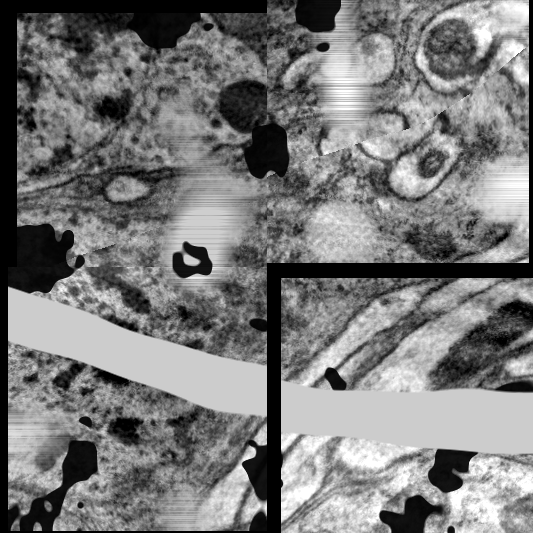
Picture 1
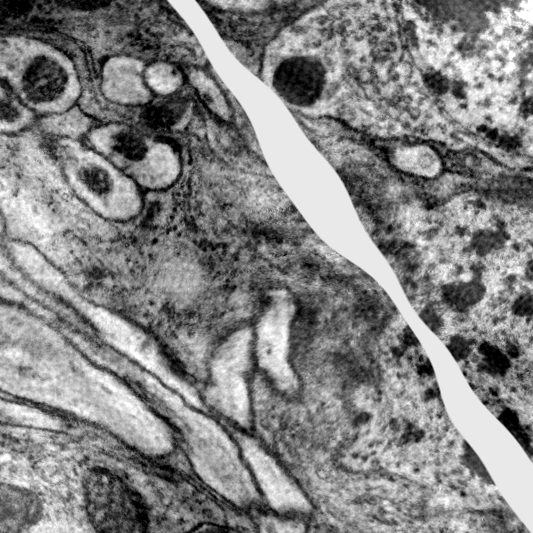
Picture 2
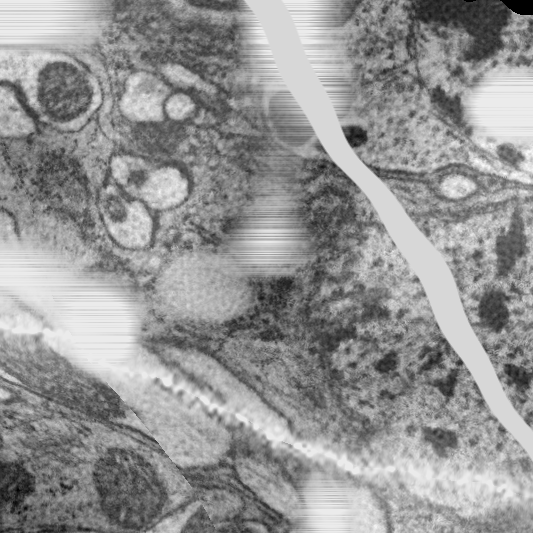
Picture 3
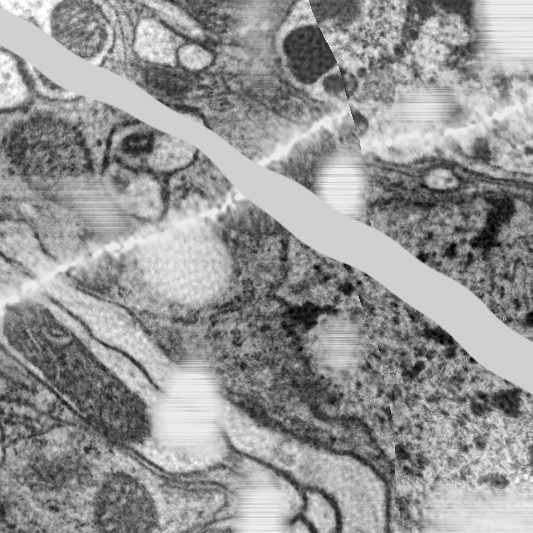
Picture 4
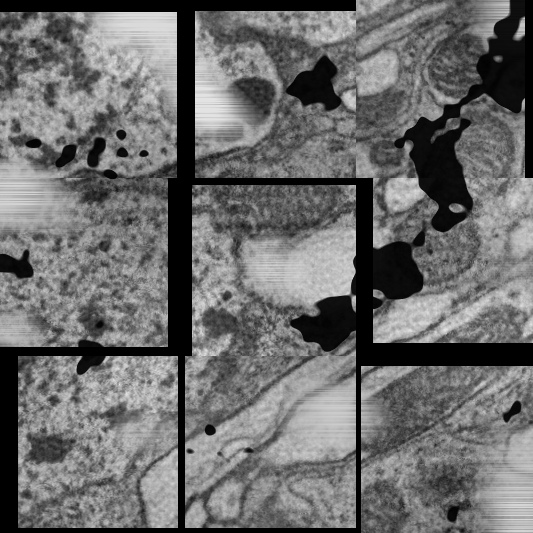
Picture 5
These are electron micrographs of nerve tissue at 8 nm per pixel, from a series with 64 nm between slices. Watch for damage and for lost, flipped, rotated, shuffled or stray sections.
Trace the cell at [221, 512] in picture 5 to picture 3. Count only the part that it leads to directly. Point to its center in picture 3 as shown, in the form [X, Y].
[264, 479]

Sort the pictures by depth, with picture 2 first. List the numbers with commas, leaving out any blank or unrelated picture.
2, 1, 3, 4, 5

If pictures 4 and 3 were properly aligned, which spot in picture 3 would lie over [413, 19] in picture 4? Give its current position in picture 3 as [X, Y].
[420, 28]

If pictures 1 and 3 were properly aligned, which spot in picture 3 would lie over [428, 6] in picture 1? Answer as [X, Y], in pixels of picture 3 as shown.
[86, 50]

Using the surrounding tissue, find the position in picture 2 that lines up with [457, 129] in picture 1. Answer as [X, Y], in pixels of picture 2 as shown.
[77, 154]

